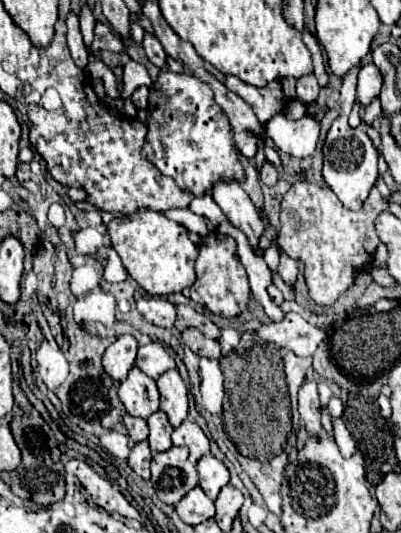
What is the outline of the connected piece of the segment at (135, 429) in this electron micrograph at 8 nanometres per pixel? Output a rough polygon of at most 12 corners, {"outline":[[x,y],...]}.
{"outline":[[125,414],[127,434],[133,442],[149,436],[149,426],[143,418]]}

